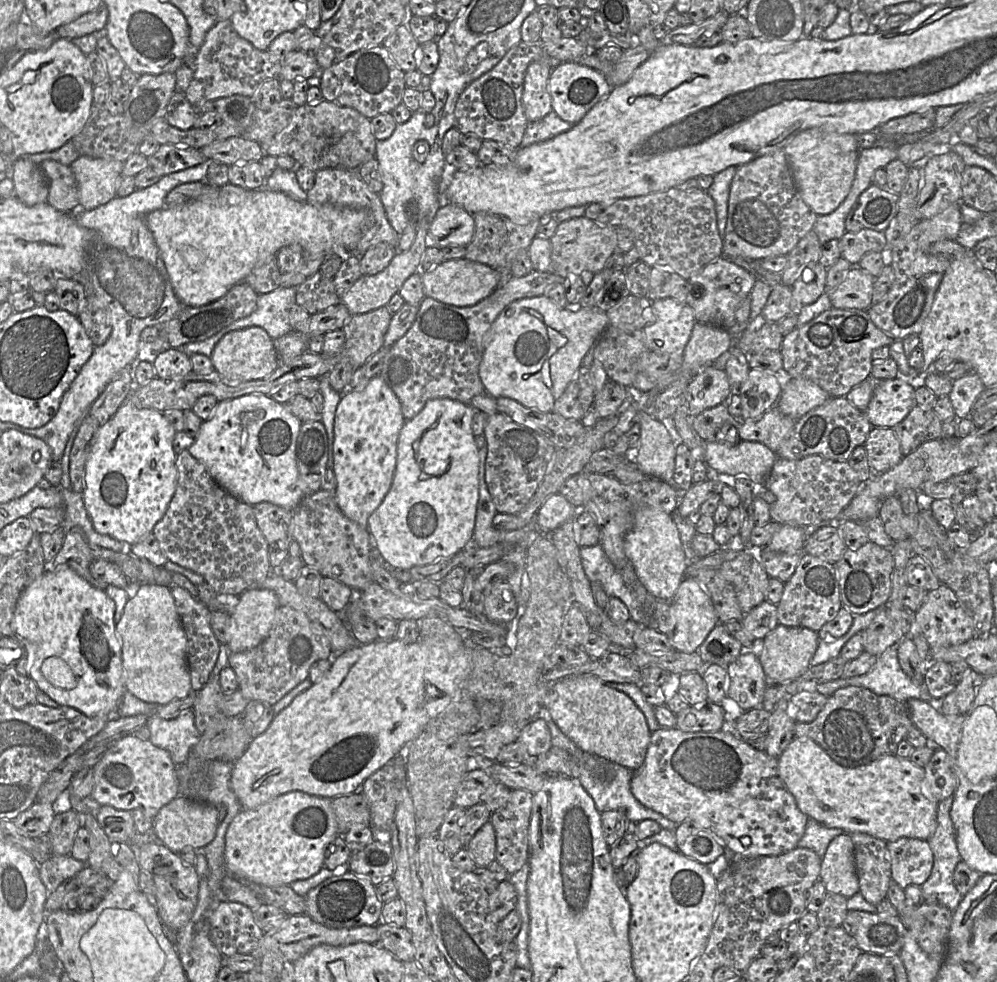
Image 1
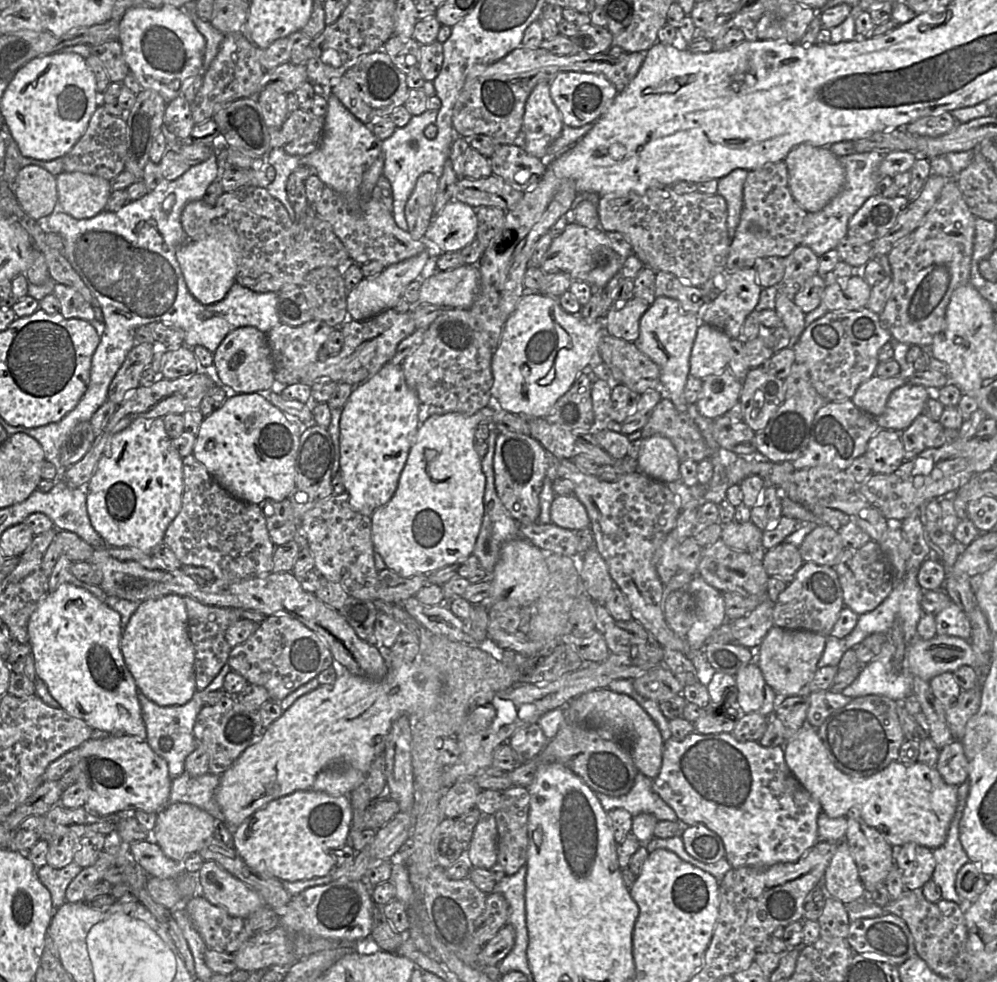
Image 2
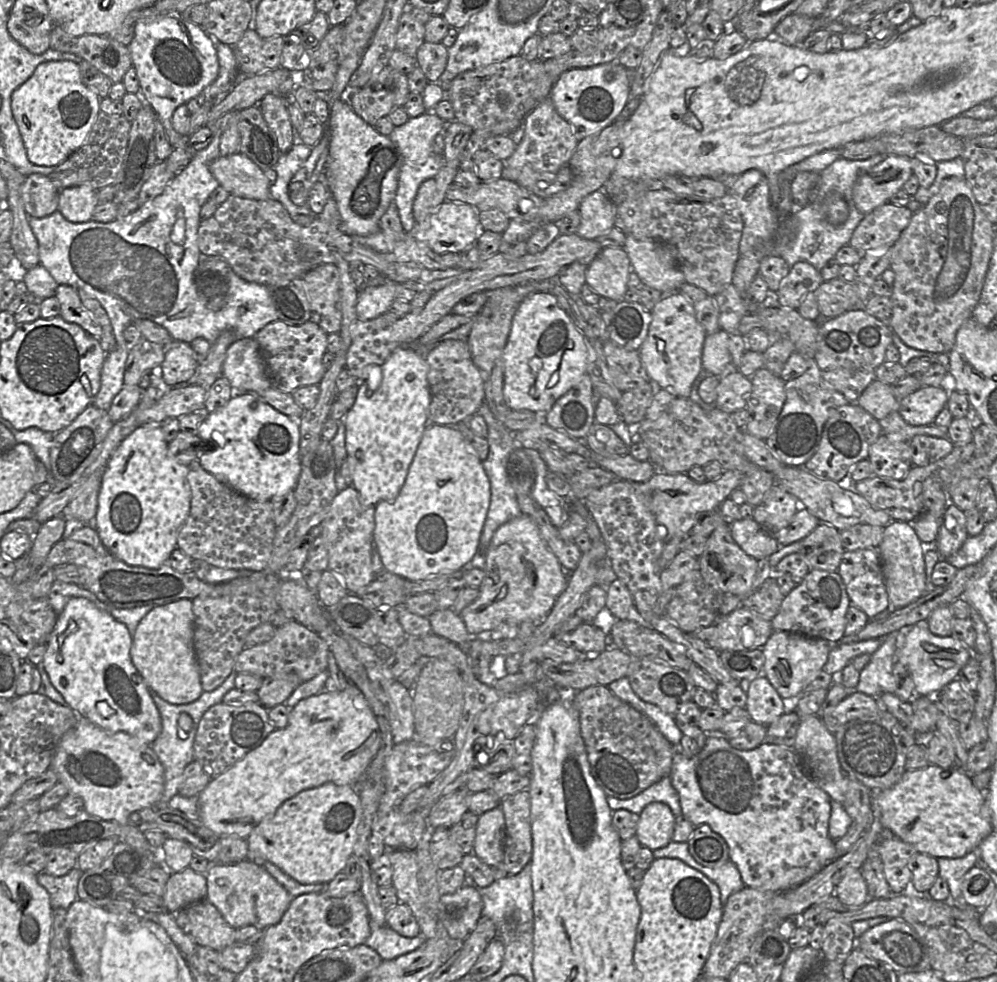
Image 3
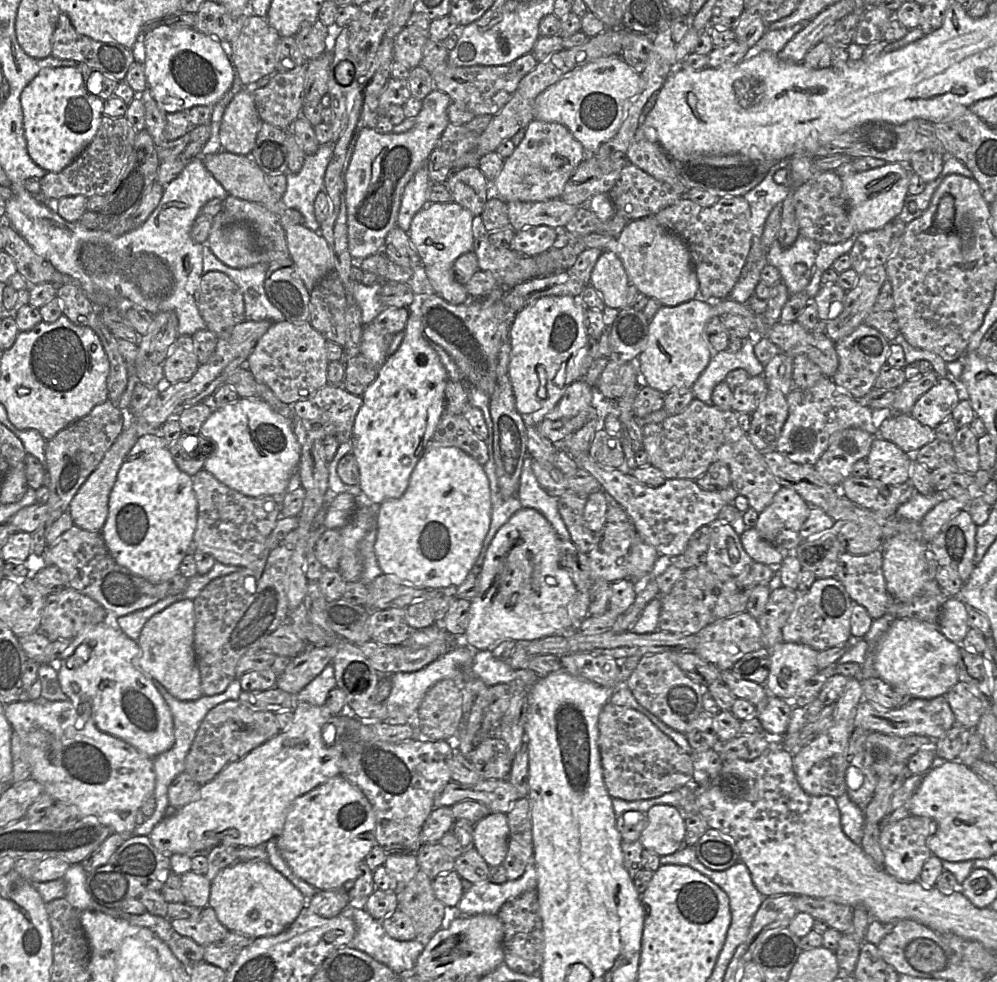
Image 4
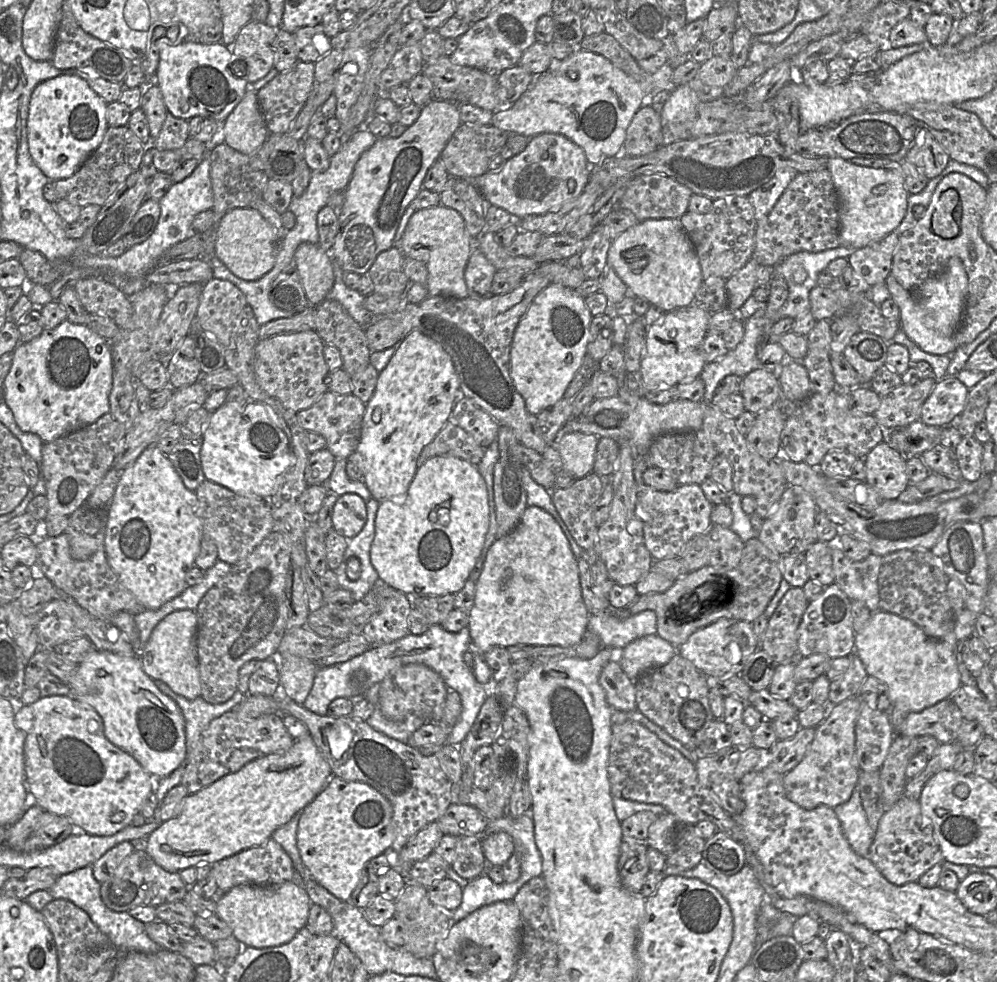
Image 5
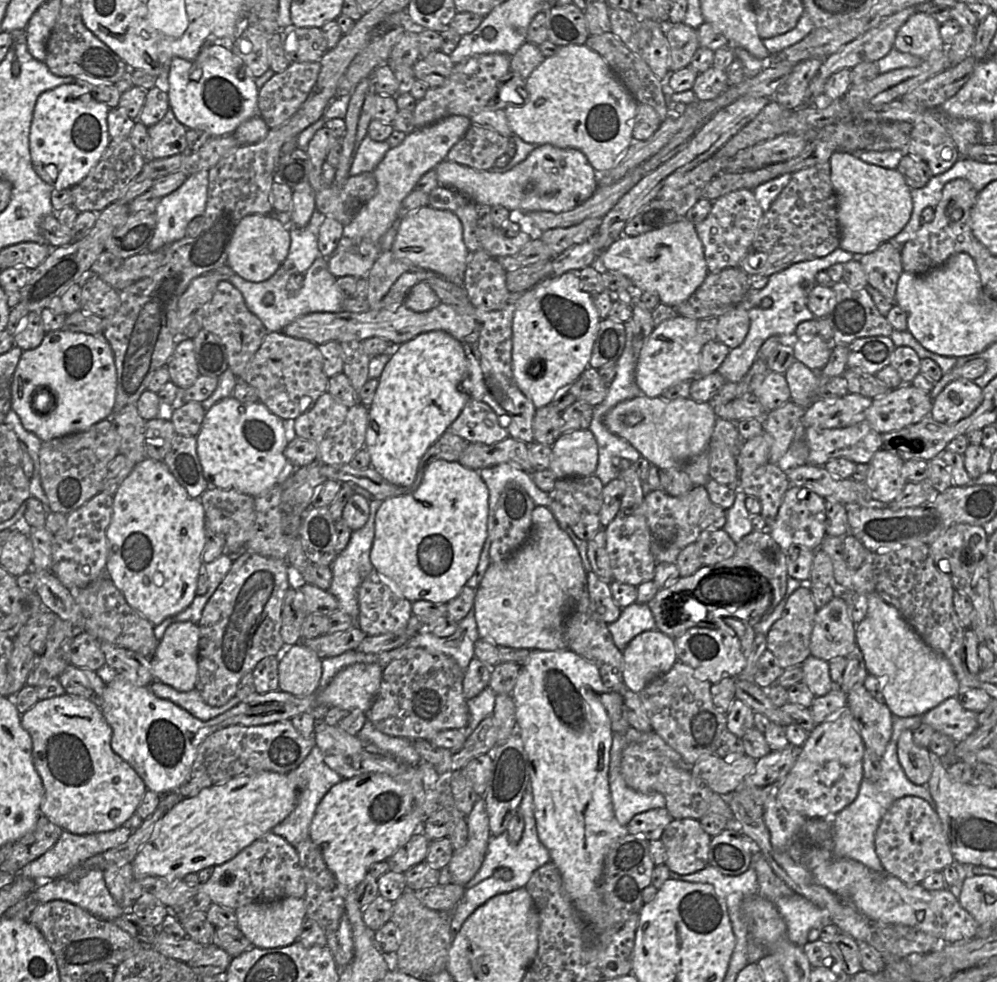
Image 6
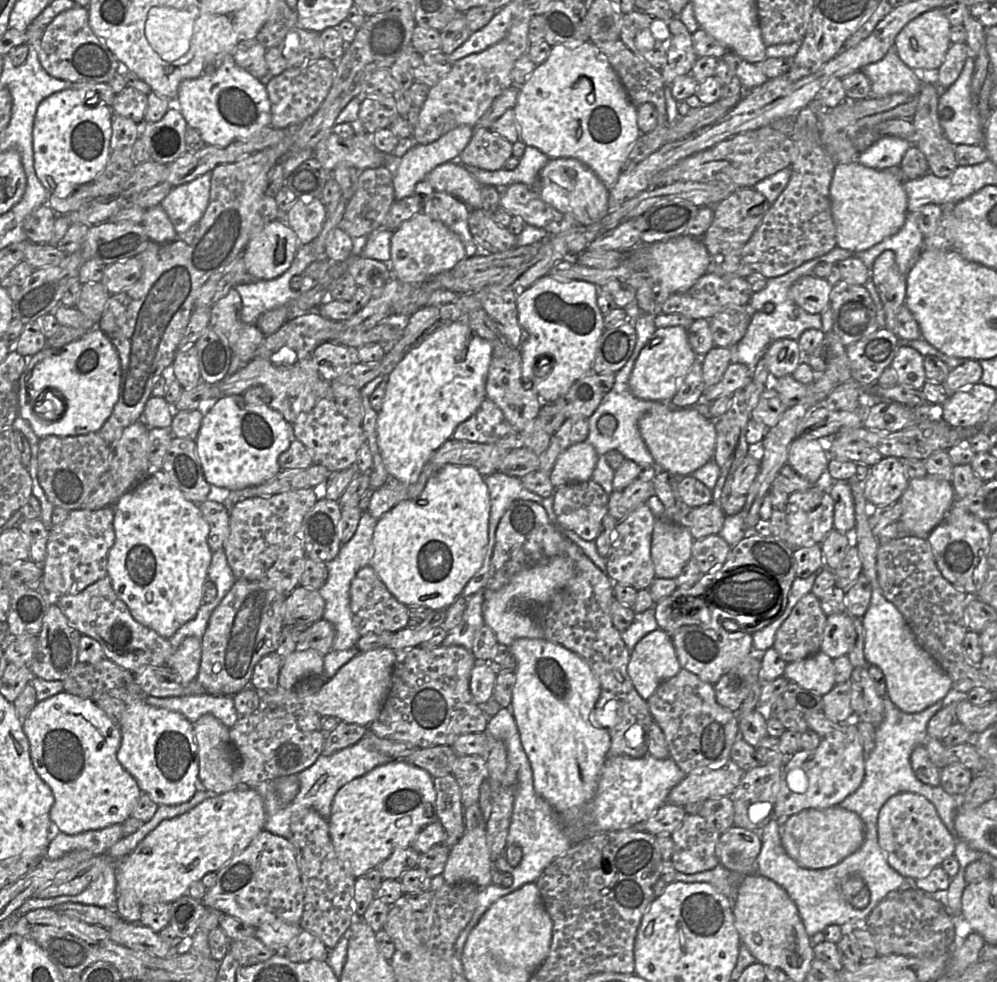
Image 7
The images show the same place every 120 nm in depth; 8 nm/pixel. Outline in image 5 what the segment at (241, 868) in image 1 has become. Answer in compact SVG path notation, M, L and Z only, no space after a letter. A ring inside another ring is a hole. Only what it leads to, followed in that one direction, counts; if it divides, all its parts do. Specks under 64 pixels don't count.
M332 776L325 788L302 810L298 823L297 847L313 879L340 900L350 902L368 862L382 853L394 852L391 848L394 840L392 813L389 801L368 784Z

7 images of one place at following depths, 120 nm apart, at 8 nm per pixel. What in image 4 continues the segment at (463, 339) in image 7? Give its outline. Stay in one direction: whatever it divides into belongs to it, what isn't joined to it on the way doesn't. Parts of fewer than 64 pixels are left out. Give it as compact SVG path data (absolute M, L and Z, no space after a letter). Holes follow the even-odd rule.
M414 305L409 308L404 338L398 349L378 369L375 380L367 387L362 397L351 437L351 452L356 458L362 496L371 505L385 500L397 499L406 491L411 473L431 441L436 426L445 410L445 388L448 374L431 342L425 337L421 317Z

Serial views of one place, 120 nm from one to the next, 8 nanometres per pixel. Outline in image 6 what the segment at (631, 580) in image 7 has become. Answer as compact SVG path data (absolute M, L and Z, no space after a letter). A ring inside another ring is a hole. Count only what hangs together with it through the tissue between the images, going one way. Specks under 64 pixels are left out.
M633 466L619 470L618 479L624 482L625 491L617 515L605 527L606 551L613 580L637 587L642 583L653 581L657 563L651 552L652 535L646 517L642 480Z

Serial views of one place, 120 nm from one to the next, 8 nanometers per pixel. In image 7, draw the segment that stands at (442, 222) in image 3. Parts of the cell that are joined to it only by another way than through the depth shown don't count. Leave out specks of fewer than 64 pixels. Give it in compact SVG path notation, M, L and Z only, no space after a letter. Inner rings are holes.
M423 212L404 221L390 240L390 267L401 282L418 285L430 278L453 269L467 256L459 237L441 222Z

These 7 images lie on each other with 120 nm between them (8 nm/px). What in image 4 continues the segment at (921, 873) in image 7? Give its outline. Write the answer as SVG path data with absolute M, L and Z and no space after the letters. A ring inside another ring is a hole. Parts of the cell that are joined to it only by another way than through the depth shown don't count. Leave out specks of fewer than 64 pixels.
M909 815L882 828L880 845L884 854L884 869L891 876L906 882L918 880L926 860L932 856L927 838L936 831L936 823L929 817Z

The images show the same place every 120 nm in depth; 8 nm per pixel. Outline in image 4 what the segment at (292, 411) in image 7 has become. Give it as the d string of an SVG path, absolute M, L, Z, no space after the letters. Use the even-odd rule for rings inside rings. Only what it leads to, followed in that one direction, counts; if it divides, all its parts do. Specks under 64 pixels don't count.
M309 321L291 323L274 322L257 341L249 354L246 366L255 379L267 385L282 402L294 403L312 397L328 383L326 339Z

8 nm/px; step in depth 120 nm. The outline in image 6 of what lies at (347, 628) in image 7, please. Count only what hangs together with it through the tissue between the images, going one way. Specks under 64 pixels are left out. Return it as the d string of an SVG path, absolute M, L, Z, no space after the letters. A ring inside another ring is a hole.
M376 498L369 501L370 514L367 523L362 528L352 531L347 547L336 556L332 564L329 566L333 578L327 591L336 597L339 604L338 610L348 614L355 621L355 625L357 625L357 618L359 615L359 586L364 578L374 570L373 564L370 561L370 553L375 536L376 513L382 501L383 500L378 500Z

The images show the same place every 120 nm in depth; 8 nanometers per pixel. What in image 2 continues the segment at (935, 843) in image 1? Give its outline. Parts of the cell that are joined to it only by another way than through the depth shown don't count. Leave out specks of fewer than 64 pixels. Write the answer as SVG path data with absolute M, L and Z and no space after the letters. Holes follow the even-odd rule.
M965 781L958 787L958 804L950 823L945 843L932 850L935 858L935 869L932 880L941 888L942 898L963 905L964 901L956 891L955 880L958 871L970 860L962 847L959 838L959 823L963 815L970 784Z

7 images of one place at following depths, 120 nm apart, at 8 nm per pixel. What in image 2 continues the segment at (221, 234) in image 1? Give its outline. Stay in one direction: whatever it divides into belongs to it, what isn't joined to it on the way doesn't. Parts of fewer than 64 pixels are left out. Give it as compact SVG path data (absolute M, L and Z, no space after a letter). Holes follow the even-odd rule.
M208 236L204 240L188 240L176 252L176 258L190 294L201 304L220 302L236 282L237 262L235 251L219 238Z

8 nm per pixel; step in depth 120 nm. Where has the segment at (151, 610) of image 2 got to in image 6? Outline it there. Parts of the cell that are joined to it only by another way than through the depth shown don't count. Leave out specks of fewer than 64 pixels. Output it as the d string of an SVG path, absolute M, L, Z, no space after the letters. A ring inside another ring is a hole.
M174 622L165 631L155 654L150 659L152 674L156 681L167 684L180 692L195 689L198 674L199 624Z

